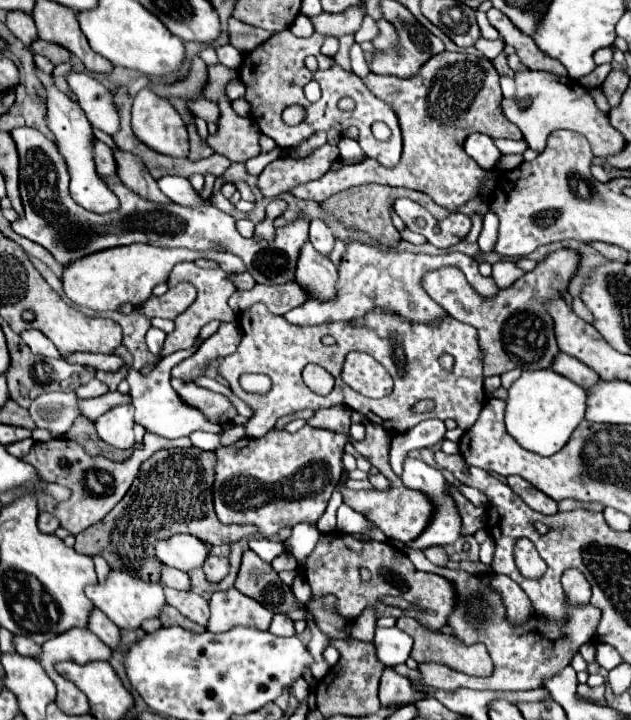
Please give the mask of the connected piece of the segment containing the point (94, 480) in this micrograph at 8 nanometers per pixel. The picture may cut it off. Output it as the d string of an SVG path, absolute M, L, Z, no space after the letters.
M147 432L143 442L135 448L135 454L127 462L117 464L103 456L93 458L93 456L85 454L85 450L71 440L49 440L49 442L35 442L31 452L27 456L23 456L23 462L31 464L39 472L39 480L61 484L71 490L71 498L65 500L63 504L55 504L55 500L51 500L51 496L41 492L39 494L39 510L55 514L59 518L61 526L67 528L75 536L75 534L83 532L87 526L103 520L107 516L107 512L111 512L111 508L115 508L115 504L125 496L131 482L135 480L141 462L151 458L161 448L177 448L177 446L187 448L187 446L191 446L191 440L189 438L167 440L163 436Z

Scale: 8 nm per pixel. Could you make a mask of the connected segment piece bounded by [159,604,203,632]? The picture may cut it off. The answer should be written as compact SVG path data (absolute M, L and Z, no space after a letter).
M169 604L163 608L163 612L159 612L159 620L161 620L161 624L177 622L177 624L181 624L183 628L187 628L187 630L195 630L195 632L201 632L201 630L203 630L203 628L201 628L199 624L195 624L193 620L187 620L183 614L175 612L175 608L169 606Z

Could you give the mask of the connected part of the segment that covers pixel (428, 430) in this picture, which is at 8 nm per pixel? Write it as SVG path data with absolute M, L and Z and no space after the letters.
M425 420L419 422L415 428L403 434L396 434L391 440L390 465L398 476L403 472L403 462L411 450L429 448L443 440L447 428L441 420Z

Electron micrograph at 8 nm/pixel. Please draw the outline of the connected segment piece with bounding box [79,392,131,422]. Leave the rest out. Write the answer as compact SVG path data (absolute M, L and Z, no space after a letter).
M107 392L99 398L91 398L91 400L79 400L79 414L83 418L87 418L89 422L95 422L101 414L105 414L107 410L111 410L117 404L129 402L129 396L123 396L119 392Z

